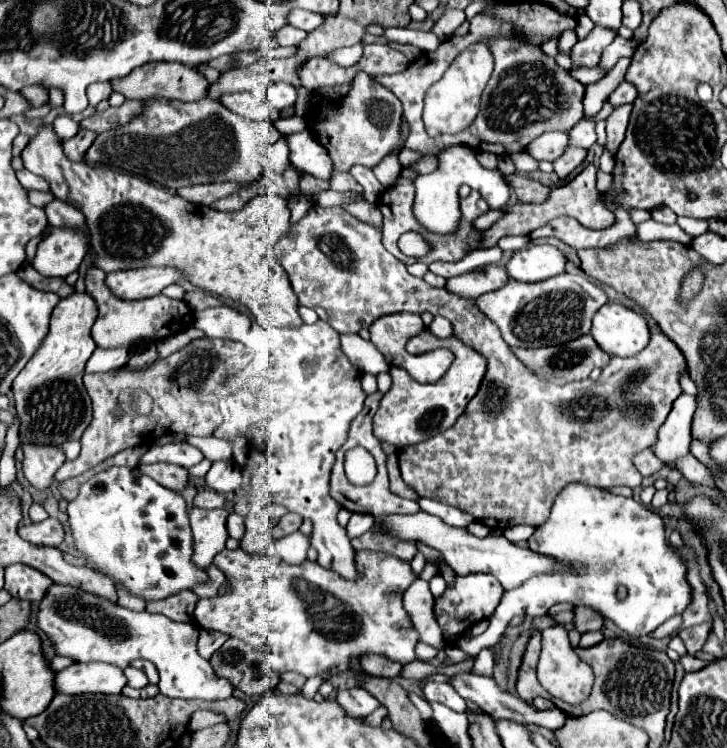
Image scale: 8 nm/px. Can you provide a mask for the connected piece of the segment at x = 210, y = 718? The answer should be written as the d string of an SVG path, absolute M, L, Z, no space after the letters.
M199 710L199 712L193 713L191 720L189 720L189 728L193 732L201 730L201 728L207 728L207 726L213 726L213 724L219 724L223 722L225 718L221 714L215 714L215 712L207 712L207 710Z

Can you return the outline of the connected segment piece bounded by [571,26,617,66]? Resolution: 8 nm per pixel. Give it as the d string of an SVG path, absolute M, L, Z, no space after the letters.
M595 26L585 40L579 40L573 46L573 50L571 50L573 66L597 66L603 48L607 44L611 44L615 36L617 36L617 32Z

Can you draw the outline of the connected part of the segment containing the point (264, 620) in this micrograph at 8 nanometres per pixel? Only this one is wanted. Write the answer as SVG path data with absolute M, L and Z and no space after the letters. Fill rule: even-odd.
M225 548L215 556L213 564L225 574L227 592L213 598L199 598L193 612L193 620L199 628L217 630L251 644L251 648L259 650L265 656L267 666L275 672L293 670L303 676L317 676L323 670L335 668L335 674L339 674L347 672L351 656L361 656L361 654L383 654L399 664L413 662L417 658L413 648L419 642L419 636L411 626L411 620L401 604L403 592L415 580L409 562L403 562L395 556L381 552L355 552L355 560L357 560L359 578L351 582L341 578L337 572L327 570L311 560L291 566L271 556L247 554L241 548L237 550ZM343 626L345 628L349 626L349 636L337 638Z

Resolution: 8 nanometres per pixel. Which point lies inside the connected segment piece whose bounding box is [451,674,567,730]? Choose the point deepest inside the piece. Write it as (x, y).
(483, 691)

